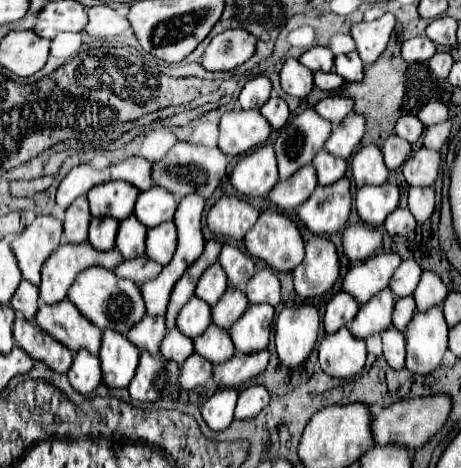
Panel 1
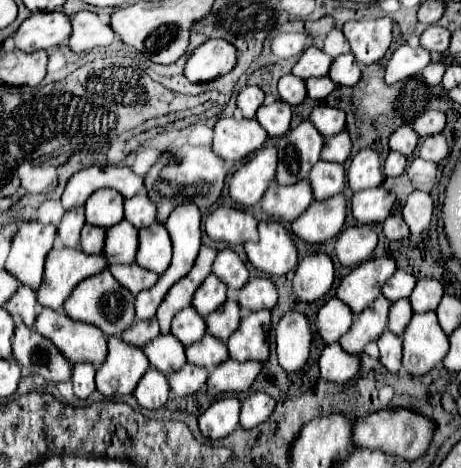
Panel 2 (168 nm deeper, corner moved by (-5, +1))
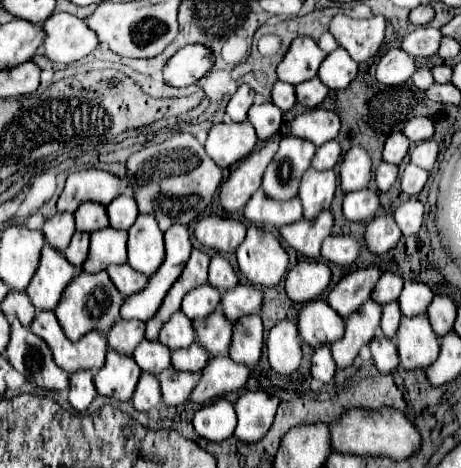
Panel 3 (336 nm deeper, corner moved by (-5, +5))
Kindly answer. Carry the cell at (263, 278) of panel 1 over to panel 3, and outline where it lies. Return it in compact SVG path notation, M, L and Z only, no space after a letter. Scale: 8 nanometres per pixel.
M236 285L234 289L228 289L228 293L222 293L220 305L224 317L236 323L240 317L260 311L262 291L254 285Z

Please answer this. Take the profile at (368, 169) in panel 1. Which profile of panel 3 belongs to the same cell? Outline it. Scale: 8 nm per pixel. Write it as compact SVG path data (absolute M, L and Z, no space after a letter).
M352 147L340 163L340 187L344 193L364 189L372 179L372 161L362 147Z

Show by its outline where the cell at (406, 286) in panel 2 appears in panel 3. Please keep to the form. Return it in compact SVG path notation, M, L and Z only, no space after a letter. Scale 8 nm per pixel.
M382 273L382 277L378 279L378 283L374 285L370 297L372 297L376 303L380 303L380 305L392 303L392 301L398 299L402 285L404 285L402 277L394 275L394 273Z

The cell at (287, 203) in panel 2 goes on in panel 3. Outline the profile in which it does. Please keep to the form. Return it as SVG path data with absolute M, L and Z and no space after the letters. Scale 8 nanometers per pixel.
M258 189L252 199L244 207L244 217L252 223L260 225L272 225L272 227L282 227L290 225L300 219L300 199L294 197L292 201L272 201L264 197L264 191Z

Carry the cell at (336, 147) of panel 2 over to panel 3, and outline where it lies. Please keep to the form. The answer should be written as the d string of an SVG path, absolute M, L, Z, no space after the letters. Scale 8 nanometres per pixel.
M334 139L334 141L328 141L322 147L318 147L318 151L316 151L314 159L312 159L312 167L316 171L334 169L338 159L340 159L340 143Z

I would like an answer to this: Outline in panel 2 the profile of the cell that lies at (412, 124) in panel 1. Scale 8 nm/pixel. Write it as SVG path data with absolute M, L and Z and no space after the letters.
M402 125L402 127L398 127L398 129L392 133L392 137L390 137L390 149L400 151L400 153L404 153L404 155L408 155L408 157L414 153L416 145L418 145L418 135L416 135L416 131L412 129L412 125Z

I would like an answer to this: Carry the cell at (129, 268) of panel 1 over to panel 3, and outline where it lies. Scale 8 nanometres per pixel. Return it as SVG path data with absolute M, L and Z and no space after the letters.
M110 265L106 271L112 283L116 285L116 289L124 297L134 295L140 289L144 289L144 285L148 285L148 277L144 277L142 273L136 273L130 265Z

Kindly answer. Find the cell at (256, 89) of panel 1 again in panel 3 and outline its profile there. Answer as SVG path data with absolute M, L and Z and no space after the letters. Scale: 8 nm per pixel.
M240 85L238 91L232 95L232 99L228 101L226 115L236 123L246 121L246 115L248 115L248 109L252 105L252 99L254 99L254 91L248 85Z

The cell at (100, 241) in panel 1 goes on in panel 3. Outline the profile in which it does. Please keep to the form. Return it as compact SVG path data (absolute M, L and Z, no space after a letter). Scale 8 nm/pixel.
M74 233L68 249L64 251L64 257L70 265L78 267L84 263L84 257L88 253L88 241L90 241L90 235L88 233Z

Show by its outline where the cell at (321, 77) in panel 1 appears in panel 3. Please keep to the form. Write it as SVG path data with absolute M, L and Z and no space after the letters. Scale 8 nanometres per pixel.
M318 77L308 79L300 85L296 85L294 89L296 89L296 101L308 109L316 109L328 95L328 87Z

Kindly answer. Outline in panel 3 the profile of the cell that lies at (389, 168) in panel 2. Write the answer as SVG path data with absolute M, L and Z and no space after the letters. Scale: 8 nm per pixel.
M380 163L374 173L374 181L376 181L378 191L386 193L392 187L392 183L396 181L396 177L398 177L398 167L388 165L388 163Z

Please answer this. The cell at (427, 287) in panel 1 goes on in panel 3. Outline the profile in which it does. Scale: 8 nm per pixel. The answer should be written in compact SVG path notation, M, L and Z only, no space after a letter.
M406 281L404 289L398 297L398 305L404 317L414 317L422 315L428 309L428 303L434 299L434 293L424 285L424 283L414 283Z

